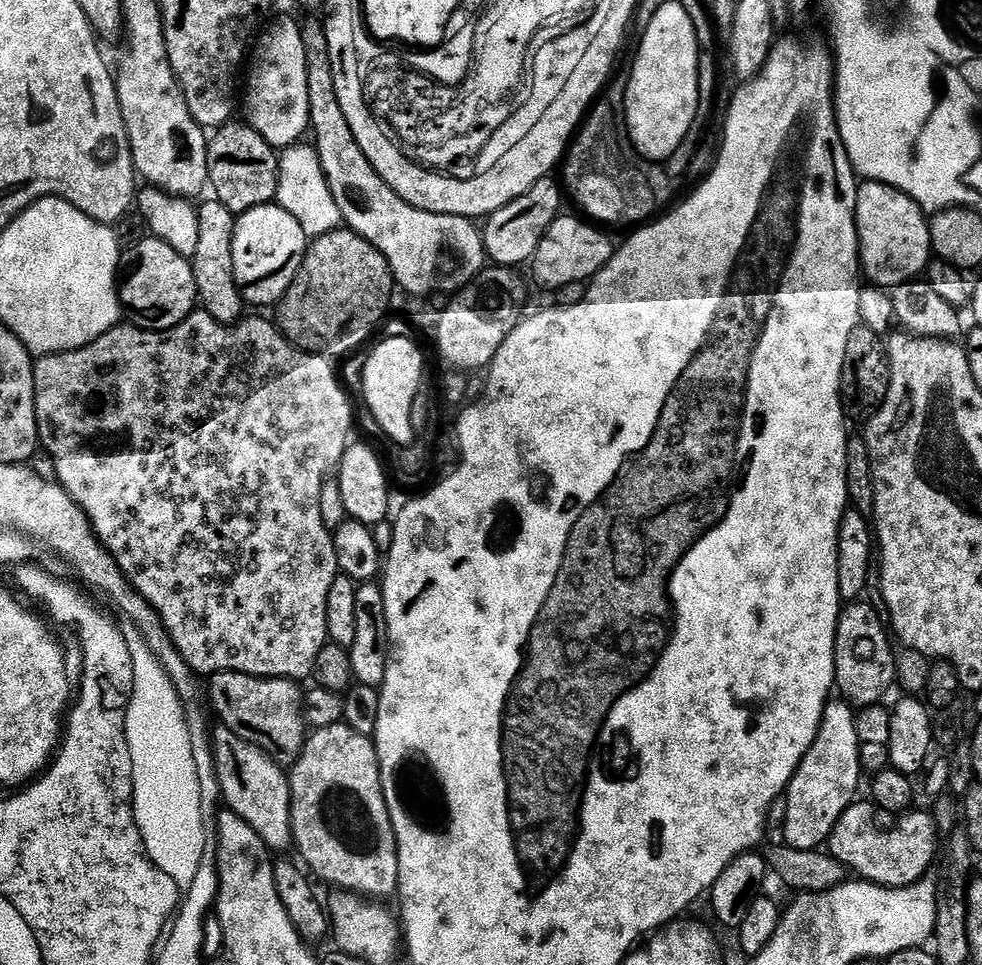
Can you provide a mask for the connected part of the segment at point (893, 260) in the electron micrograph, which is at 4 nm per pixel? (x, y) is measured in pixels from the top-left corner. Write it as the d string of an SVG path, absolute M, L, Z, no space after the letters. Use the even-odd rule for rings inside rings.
M869 180L857 187L856 233L863 275L868 275L873 285L885 290L915 281L927 269L933 255L932 230L924 209L906 193L879 180Z

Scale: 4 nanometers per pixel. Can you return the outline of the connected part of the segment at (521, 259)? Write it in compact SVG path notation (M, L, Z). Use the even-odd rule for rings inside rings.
M545 178L539 180L530 190L526 190L526 194L522 194L518 198L514 198L514 202L510 202L506 206L502 206L502 210L492 213L487 217L486 223L483 225L482 235L484 238L484 250L487 259L493 265L501 268L511 268L513 270L519 269L519 264L526 265L533 259L535 252L539 248L547 231L550 230L551 224L561 215L560 210L560 188L562 192L562 184L559 179L552 180L553 178Z

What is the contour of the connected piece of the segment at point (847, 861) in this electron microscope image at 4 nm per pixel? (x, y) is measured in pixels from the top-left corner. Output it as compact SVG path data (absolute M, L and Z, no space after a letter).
M854 802L844 811L842 818L834 826L831 836L826 841L826 848L830 855L844 865L849 873L857 872L861 881L869 884L880 884L883 888L905 888L916 884L929 875L928 867L936 856L936 838L938 831L933 813L909 810L903 814L887 812L875 802L860 804Z

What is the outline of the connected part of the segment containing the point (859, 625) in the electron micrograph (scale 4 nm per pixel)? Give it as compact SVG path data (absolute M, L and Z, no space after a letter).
M849 603L841 611L836 631L836 688L847 703L860 710L879 705L897 683L896 654L889 629L870 605L862 603Z

